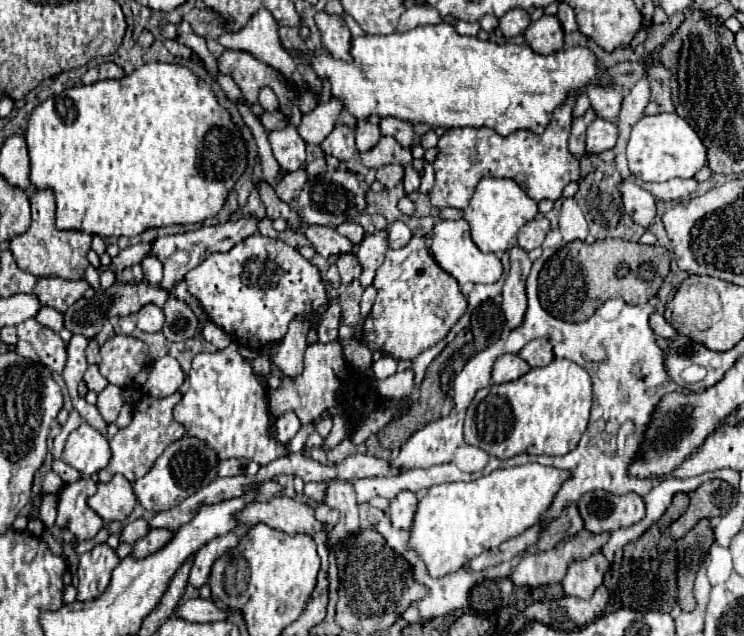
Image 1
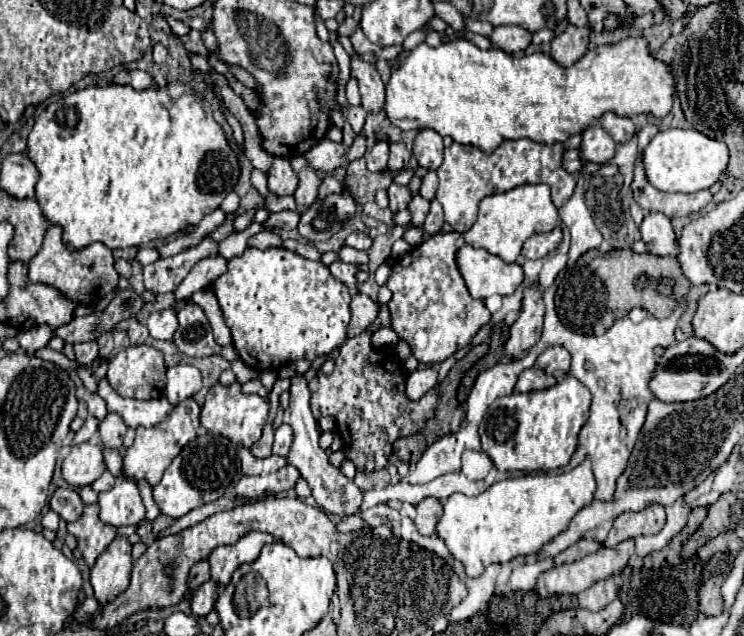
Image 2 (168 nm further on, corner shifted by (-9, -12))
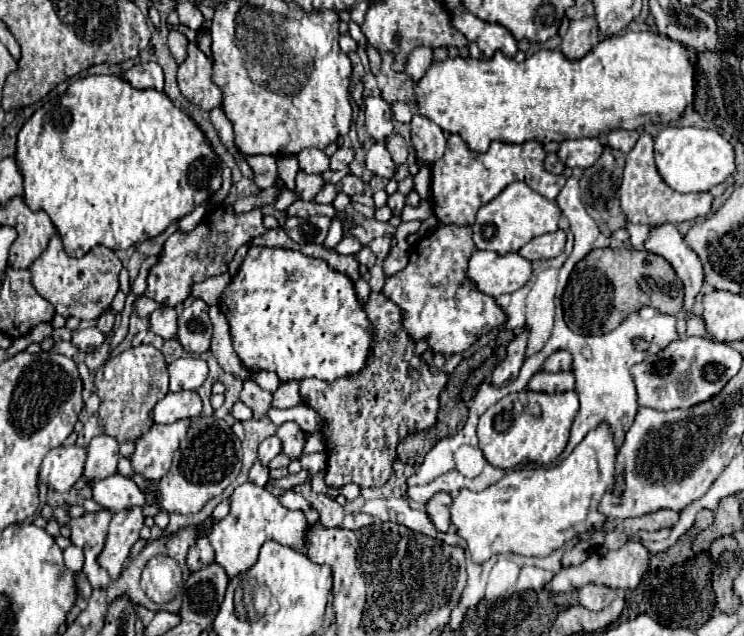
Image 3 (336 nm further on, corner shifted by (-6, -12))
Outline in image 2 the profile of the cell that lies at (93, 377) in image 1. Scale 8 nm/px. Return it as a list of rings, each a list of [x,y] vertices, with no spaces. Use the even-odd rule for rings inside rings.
[[[105,378],[99,382],[99,390],[97,392],[107,402],[107,410],[119,414],[129,428],[155,426],[155,424],[159,424],[159,420],[165,420],[175,408],[165,396],[161,396],[157,400],[145,400],[145,402],[131,400],[131,398],[121,398],[109,386],[109,382]]]

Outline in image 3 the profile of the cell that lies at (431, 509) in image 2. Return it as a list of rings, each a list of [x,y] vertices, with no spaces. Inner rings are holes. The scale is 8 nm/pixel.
[[[438,492],[430,498],[430,502],[426,504],[426,512],[430,516],[430,522],[434,524],[434,528],[438,532],[448,532],[450,530],[450,504],[452,498],[450,494]]]

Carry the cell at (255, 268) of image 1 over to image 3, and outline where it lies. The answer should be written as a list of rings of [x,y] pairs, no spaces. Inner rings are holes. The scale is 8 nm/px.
[[[250,246],[218,306],[228,318],[242,364],[250,372],[272,370],[282,382],[308,376],[332,382],[356,374],[372,348],[372,324],[358,304],[352,280],[298,250]]]

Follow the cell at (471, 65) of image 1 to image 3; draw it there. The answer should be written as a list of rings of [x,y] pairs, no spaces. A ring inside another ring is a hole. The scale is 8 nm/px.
[[[648,30],[644,32],[626,32],[626,34],[620,34],[620,36],[610,36],[610,38],[604,38],[600,40],[584,58],[580,60],[566,60],[564,54],[560,50],[540,50],[536,52],[534,56],[526,58],[524,62],[516,62],[512,58],[506,58],[500,50],[492,56],[492,58],[462,58],[462,56],[456,56],[456,58],[446,58],[442,62],[438,60],[432,60],[426,74],[414,82],[414,96],[416,96],[416,112],[420,116],[426,116],[430,118],[434,124],[438,124],[444,132],[448,134],[458,134],[472,150],[476,152],[486,152],[490,142],[492,140],[502,140],[502,142],[510,142],[510,144],[522,144],[526,140],[538,140],[542,144],[548,144],[552,140],[556,142],[564,142],[564,140],[572,140],[572,138],[584,138],[584,136],[602,136],[602,134],[608,134],[616,128],[624,128],[624,130],[636,130],[640,126],[646,126],[646,124],[668,124],[672,120],[678,120],[686,106],[692,104],[694,100],[694,80],[692,80],[692,64],[690,64],[690,58],[692,58],[692,52],[680,44],[680,42],[674,42],[666,36],[658,36],[658,34],[652,34]]]

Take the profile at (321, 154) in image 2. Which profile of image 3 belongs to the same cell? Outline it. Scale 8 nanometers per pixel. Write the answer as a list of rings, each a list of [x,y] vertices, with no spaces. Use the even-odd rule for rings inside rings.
[[[304,148],[296,158],[300,164],[300,170],[308,174],[322,174],[324,170],[330,168],[330,158],[320,148]]]

